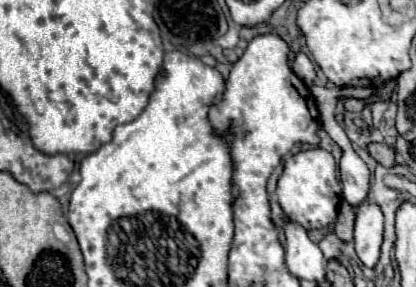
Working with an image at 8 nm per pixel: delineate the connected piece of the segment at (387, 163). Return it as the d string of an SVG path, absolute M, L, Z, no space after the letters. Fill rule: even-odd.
M370 144L368 146L368 152L370 152L370 156L378 162L378 164L382 164L384 168L392 168L392 166L396 166L396 152L388 146L388 144Z

